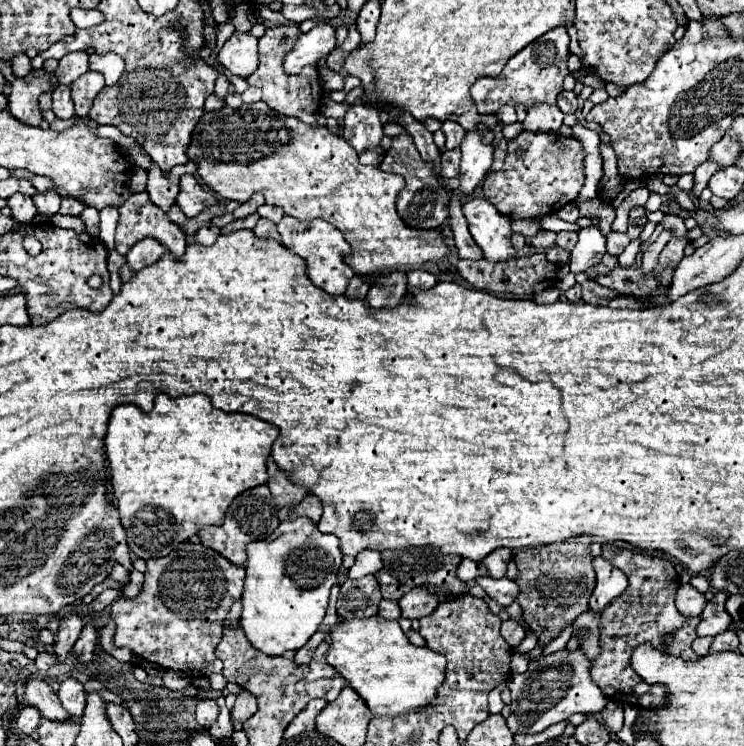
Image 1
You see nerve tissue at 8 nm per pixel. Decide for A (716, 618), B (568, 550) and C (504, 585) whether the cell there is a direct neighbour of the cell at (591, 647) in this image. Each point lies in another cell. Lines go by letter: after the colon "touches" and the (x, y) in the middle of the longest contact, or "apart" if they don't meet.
A: apart
B: touches (579, 616)
C: apart

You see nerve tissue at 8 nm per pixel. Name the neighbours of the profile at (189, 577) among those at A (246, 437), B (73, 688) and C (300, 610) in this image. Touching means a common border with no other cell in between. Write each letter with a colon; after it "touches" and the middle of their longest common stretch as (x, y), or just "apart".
A: touches (168, 553)
B: apart
C: touches (243, 581)

